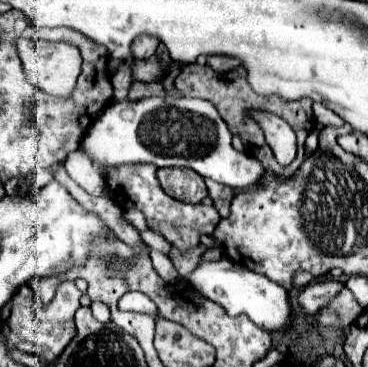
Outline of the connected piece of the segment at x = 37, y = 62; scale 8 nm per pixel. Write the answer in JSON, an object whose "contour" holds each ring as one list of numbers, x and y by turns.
{"contour":[[24,37,16,39,16,47,24,63,24,71,30,85,56,97,68,97,72,93,76,79,80,75,80,65,82,65,78,47,70,45,68,41,40,41,40,39,24,39]]}

